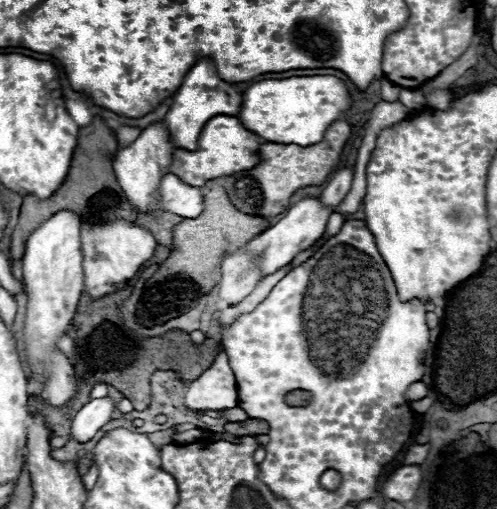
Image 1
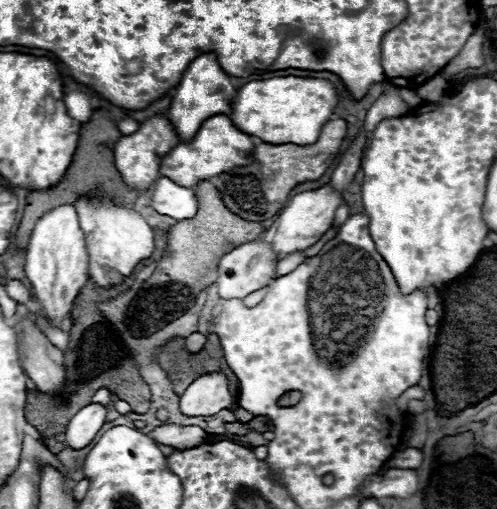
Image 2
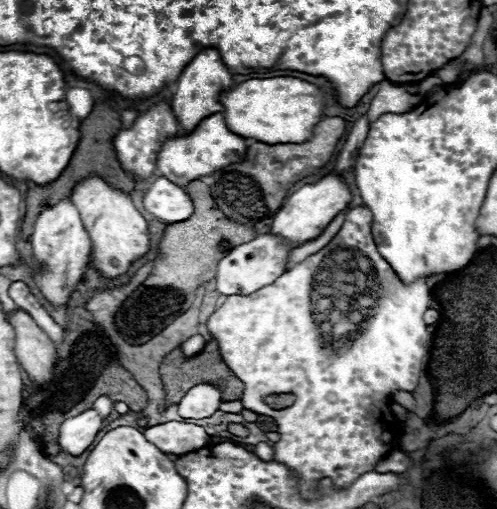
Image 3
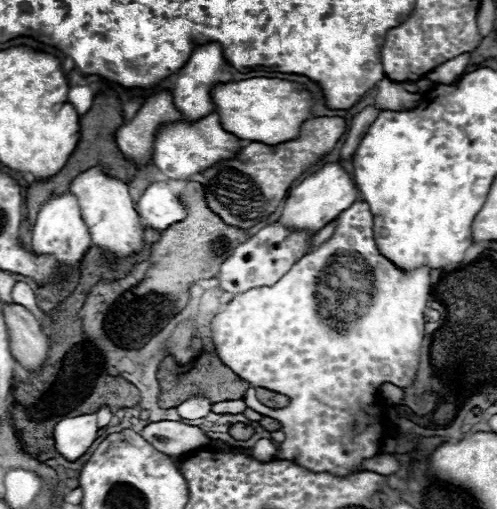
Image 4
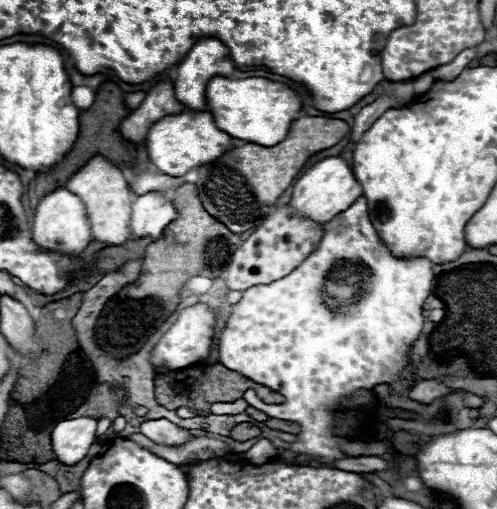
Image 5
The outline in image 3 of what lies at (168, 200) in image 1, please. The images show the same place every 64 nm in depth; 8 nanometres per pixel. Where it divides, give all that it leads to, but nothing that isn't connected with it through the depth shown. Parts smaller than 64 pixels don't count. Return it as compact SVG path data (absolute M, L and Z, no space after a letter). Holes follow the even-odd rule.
M164 176L154 180L144 194L144 208L164 224L182 222L192 216L192 200L188 194Z

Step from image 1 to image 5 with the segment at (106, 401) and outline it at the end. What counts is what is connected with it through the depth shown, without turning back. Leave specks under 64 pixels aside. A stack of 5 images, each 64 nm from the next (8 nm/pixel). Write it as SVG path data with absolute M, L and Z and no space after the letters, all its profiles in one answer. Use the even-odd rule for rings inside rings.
M76 418L62 420L52 430L52 452L56 460L68 466L78 464L90 450L96 436L96 420L94 418Z

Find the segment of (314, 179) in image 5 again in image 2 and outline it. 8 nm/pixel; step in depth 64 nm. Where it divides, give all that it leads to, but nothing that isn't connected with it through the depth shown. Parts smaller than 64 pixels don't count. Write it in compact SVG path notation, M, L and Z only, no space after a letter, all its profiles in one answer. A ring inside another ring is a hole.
M324 184L318 190L304 190L296 196L292 196L288 200L288 204L276 214L274 224L264 232L262 240L272 242L272 248L276 250L280 260L296 250L306 250L312 244L316 244L322 238L322 234L330 228L334 214L336 214L336 208L340 204L344 204L344 194L332 190L330 184Z

